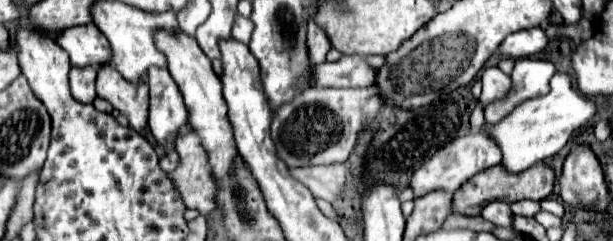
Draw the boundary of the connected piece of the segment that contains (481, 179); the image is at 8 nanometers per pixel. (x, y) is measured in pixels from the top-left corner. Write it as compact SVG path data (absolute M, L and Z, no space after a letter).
M499 164L499 166L487 168L487 170L479 172L479 174L475 174L471 180L467 180L455 192L453 212L475 216L475 214L479 214L483 210L483 206L487 206L489 202L495 202L495 200L501 200L501 202L507 202L507 204L523 200L523 198L543 200L543 198L553 194L553 186L555 186L555 170L551 166L547 166L547 164L535 164L535 166L531 166L531 168L527 168L525 172L519 172L519 174L513 174L513 172L509 172L507 168L503 168Z

